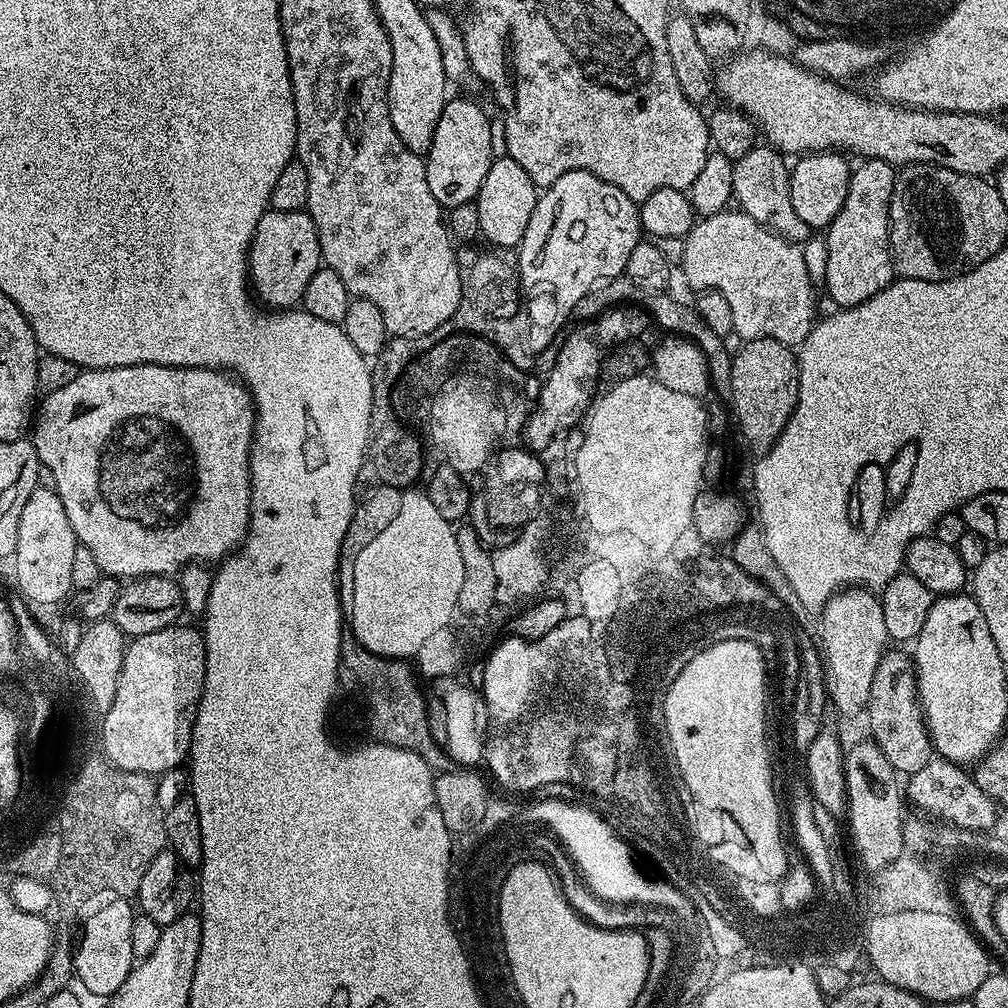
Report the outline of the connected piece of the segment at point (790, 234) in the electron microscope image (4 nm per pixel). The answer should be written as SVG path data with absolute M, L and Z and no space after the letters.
M754 146L741 160L732 165L734 186L732 195L739 211L744 212L754 222L758 222L771 232L777 232L782 238L793 242L803 242L810 236L810 229L794 211L794 202L790 202L790 164L781 153L771 146Z

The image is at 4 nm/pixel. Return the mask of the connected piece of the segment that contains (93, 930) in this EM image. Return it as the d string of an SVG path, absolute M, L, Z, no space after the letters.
M127 899L109 900L102 903L100 909L84 924L84 933L80 936L80 945L74 948L72 967L75 979L92 996L110 998L126 982L130 970L134 967L130 947L130 926L134 908Z

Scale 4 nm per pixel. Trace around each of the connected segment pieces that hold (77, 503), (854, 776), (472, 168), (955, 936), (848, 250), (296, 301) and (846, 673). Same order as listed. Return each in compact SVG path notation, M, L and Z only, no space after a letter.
M153 364L90 368L77 371L74 382L62 386L62 390L47 393L43 400L35 413L34 427L30 432L32 445L36 447L41 465L54 474L55 490L62 498L62 506L66 506L66 518L70 518L77 541L94 554L103 575L117 578L172 576L179 573L184 564L223 561L244 543L252 513L248 463L256 431L256 405L235 375L215 368L171 368Z
M871 738L860 740L853 748L847 749L844 777L848 795L846 821L848 820L848 832L852 835L852 844L856 847L856 856L866 871L883 873L903 854L906 800L902 795L901 777Z
M452 100L445 103L438 118L438 130L434 130L434 142L424 161L426 182L430 182L430 194L441 209L450 210L475 201L480 193L482 178L490 170L493 156L490 150L492 120L472 100Z
M913 910L898 914L876 914L873 917L866 924L869 962L876 968L879 978L887 984L905 988L925 1002L933 1000L936 1006L943 1006L946 1002L969 999L978 990L978 986L986 982L990 974L989 953L963 919Z
M864 158L859 163L860 165L852 168L846 202L842 202L842 210L838 210L838 214L826 229L829 258L826 263L823 287L828 288L828 296L836 303L837 309L853 308L874 298L874 294L881 292L894 279L892 247L888 237L888 207L890 198L894 194L897 169L884 160Z
M306 210L262 214L248 250L248 279L255 299L268 310L292 310L303 301L306 285L322 267L318 230Z
M862 586L833 593L821 609L820 636L826 656L824 685L829 701L842 712L860 711L867 705L878 662L888 643L879 597Z

